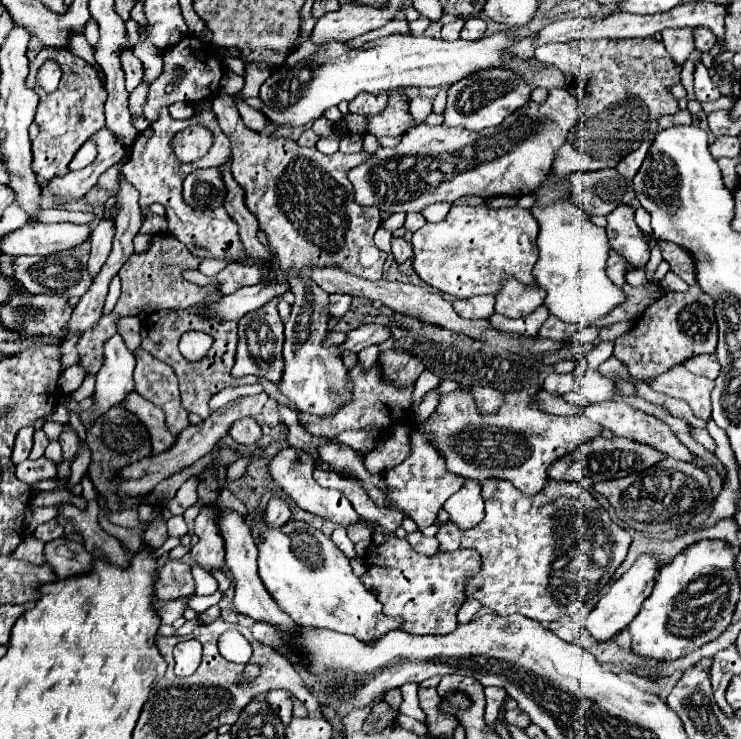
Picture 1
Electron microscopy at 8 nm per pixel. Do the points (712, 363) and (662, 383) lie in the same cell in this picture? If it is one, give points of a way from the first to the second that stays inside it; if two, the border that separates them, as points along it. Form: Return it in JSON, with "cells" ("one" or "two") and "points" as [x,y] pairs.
{"cells":"two","points":[[683,364],[683,366],[685,366],[685,368],[688,371],[694,373],[694,375],[699,375],[702,377],[707,377],[711,380],[715,380]]}

